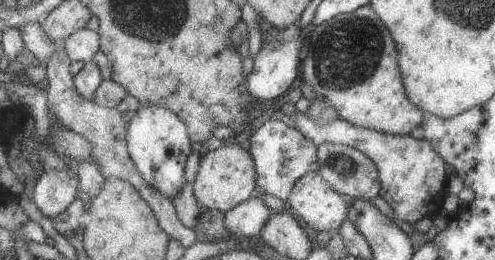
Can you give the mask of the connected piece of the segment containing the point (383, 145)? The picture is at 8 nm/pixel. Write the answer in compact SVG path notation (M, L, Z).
M297 111L290 117L295 120L296 129L316 145L324 142L344 144L364 152L372 159L381 179L381 196L389 203L396 218L413 224L423 217L432 219L442 211L448 182L444 170L446 161L426 139L419 140L411 134L383 134L355 126L340 118L317 126L305 113Z

